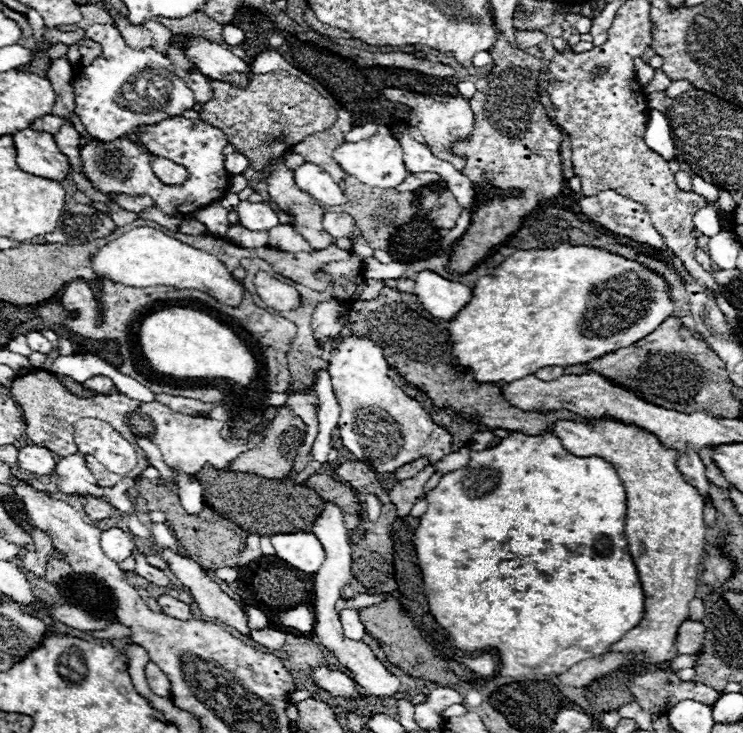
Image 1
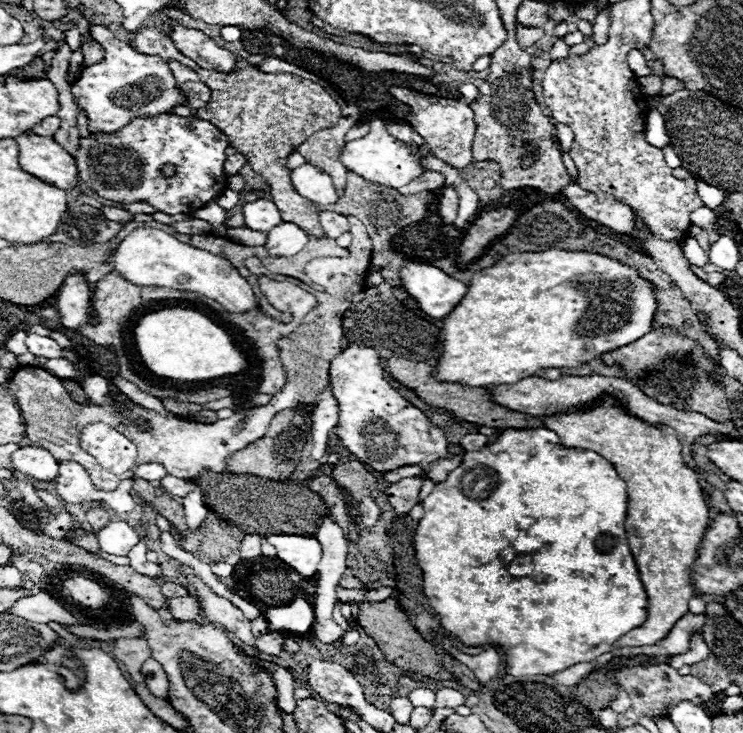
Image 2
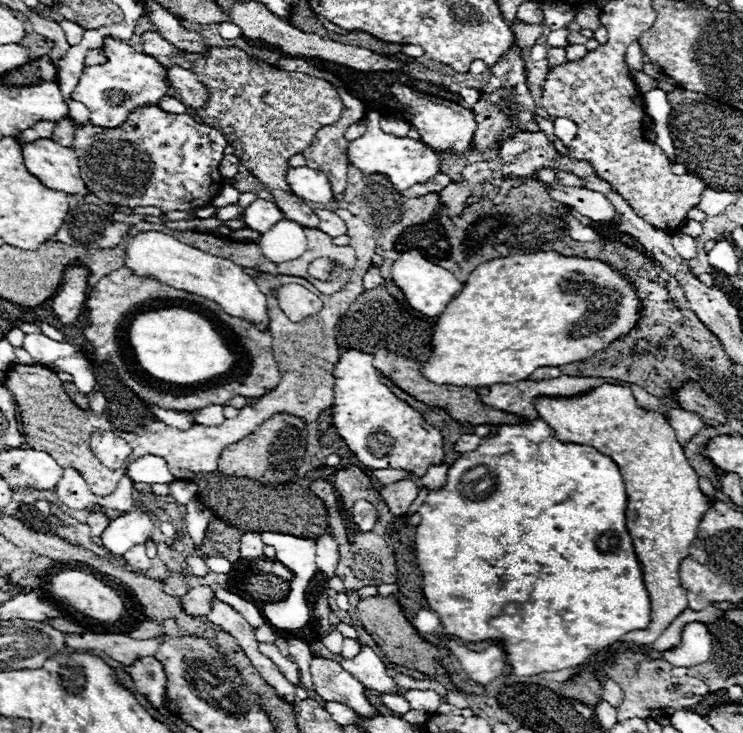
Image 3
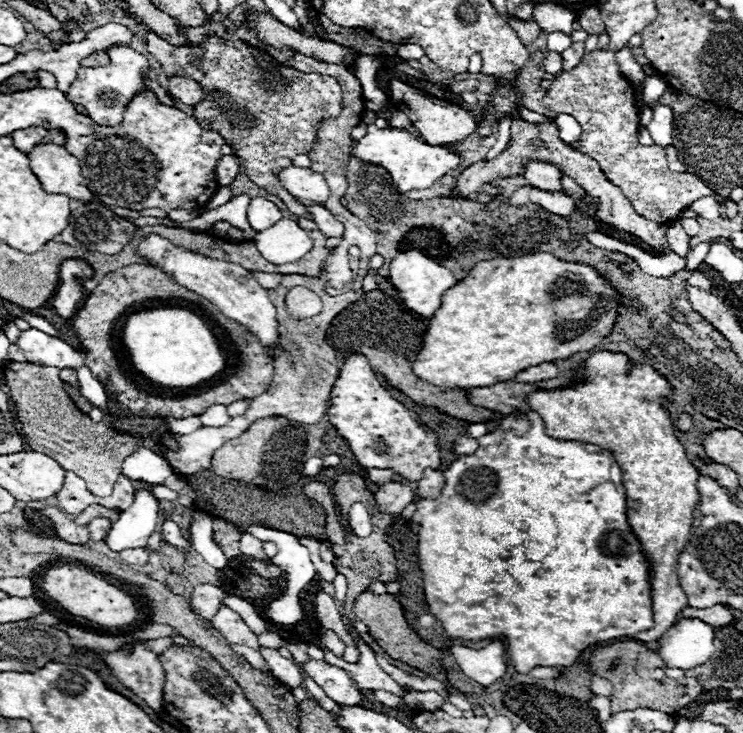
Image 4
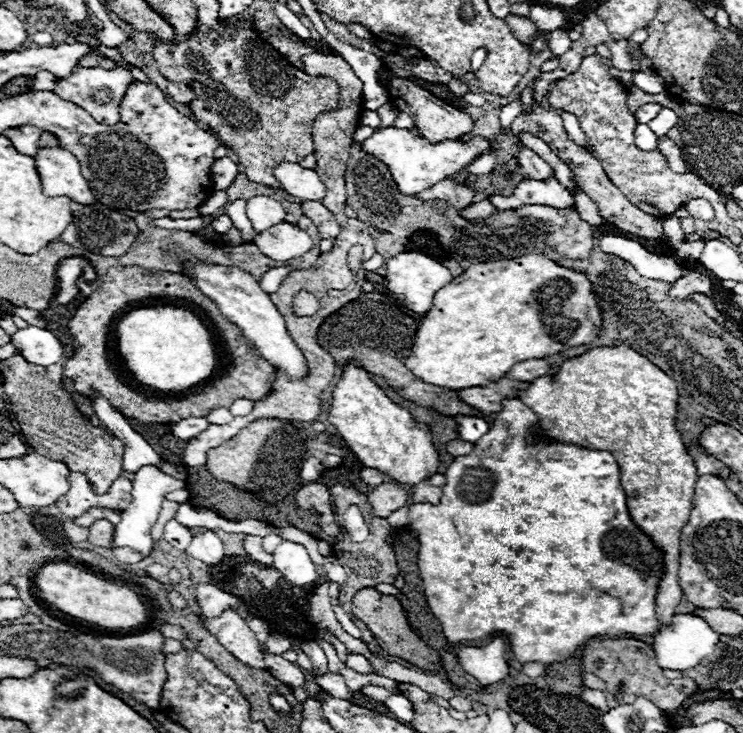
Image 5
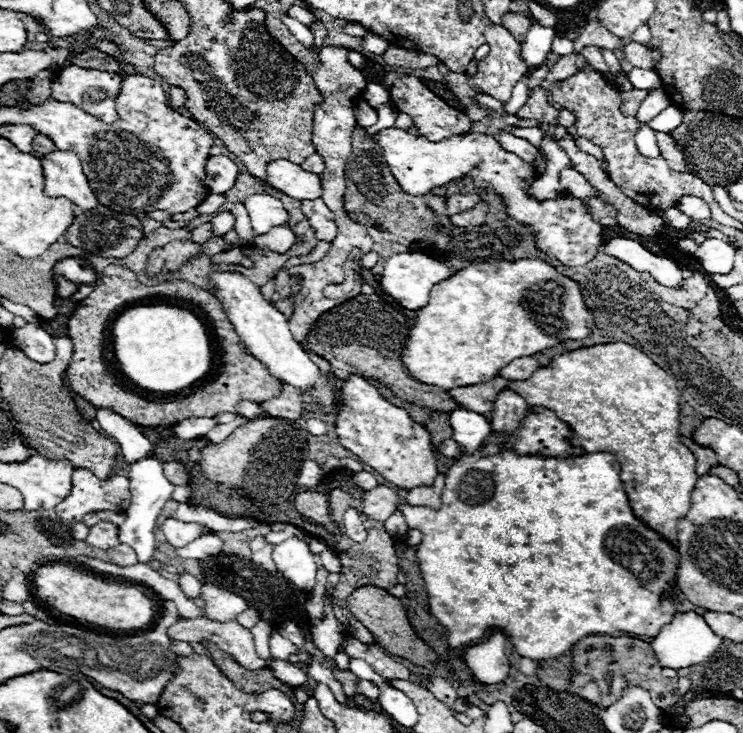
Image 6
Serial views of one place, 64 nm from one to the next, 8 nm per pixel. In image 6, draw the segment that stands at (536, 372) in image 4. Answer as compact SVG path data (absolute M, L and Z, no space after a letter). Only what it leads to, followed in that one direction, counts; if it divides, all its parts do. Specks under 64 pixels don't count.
M524 356L524 358L516 358L512 360L508 366L504 366L498 376L506 378L506 380L526 380L532 376L534 368L540 368L538 360L530 358L530 356Z

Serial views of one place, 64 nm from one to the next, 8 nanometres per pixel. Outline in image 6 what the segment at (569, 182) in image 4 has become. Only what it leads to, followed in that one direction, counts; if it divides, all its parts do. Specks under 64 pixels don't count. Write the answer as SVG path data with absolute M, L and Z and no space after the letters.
M588 198L584 202L590 206L594 218L600 220L600 224L603 226L615 226L618 224L616 220L617 211L612 206L602 202L600 198Z

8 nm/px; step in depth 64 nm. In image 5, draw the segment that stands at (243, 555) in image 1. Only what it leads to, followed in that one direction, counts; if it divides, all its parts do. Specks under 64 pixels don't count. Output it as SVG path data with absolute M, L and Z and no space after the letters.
M248 536L246 542L244 542L244 548L246 548L246 552L250 554L250 558L252 558L254 562L260 562L260 564L264 564L264 566L272 566L272 562L274 562L274 560L272 560L272 554L268 554L268 552L264 550L260 536Z

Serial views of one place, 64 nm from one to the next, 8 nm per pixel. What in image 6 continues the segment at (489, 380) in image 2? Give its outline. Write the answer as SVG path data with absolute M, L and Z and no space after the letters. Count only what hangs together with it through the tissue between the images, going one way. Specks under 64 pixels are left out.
M524 258L516 262L502 260L478 266L472 264L452 274L450 280L442 280L442 284L434 286L426 308L420 308L410 322L408 342L404 344L400 358L406 364L408 372L416 376L416 380L438 386L442 390L450 390L458 386L486 382L494 378L498 370L510 364L514 358L532 356L536 352L542 352L544 348L562 344L564 340L586 338L592 330L592 314L582 300L580 286L568 276L556 272L544 260Z

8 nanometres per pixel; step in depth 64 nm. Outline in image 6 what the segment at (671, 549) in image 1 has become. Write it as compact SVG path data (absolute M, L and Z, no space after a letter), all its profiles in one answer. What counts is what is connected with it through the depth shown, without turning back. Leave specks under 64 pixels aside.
M610 342L596 344L588 348L578 348L566 354L556 354L548 366L538 368L528 380L510 380L510 388L524 396L528 406L550 408L562 422L576 428L574 444L586 452L610 452L616 456L622 468L622 482L626 494L630 496L630 506L636 516L656 532L660 532L668 542L676 546L676 520L686 516L690 508L690 492L698 480L696 458L680 442L678 432L678 412L680 412L680 392L676 382L656 366L644 352L626 344Z

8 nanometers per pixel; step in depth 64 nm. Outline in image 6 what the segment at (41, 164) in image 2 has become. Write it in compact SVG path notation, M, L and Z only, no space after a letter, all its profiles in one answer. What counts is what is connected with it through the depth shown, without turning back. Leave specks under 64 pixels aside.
M56 150L56 152L50 152L42 158L42 168L44 168L44 192L46 196L64 196L68 200L72 200L76 206L80 206L82 210L86 208L96 208L100 202L98 198L94 196L92 188L90 188L90 182L88 178L84 176L84 170L82 170L82 164L80 164L80 158L70 152L70 150Z

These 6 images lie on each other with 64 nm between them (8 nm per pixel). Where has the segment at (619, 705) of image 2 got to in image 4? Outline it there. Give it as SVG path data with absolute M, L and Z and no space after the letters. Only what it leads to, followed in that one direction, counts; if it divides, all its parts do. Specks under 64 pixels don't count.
M596 675L591 677L591 690L594 694L600 694L606 697L612 696L612 683Z

